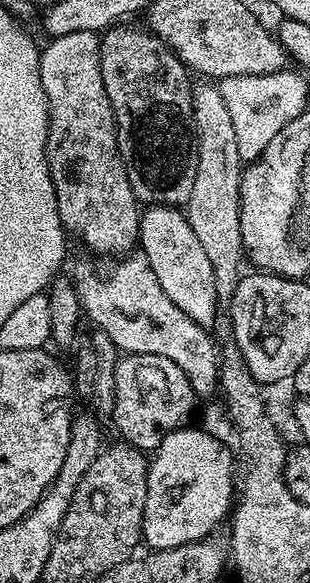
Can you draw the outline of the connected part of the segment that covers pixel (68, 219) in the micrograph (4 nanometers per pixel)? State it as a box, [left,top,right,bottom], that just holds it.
[40,31,140,256]

